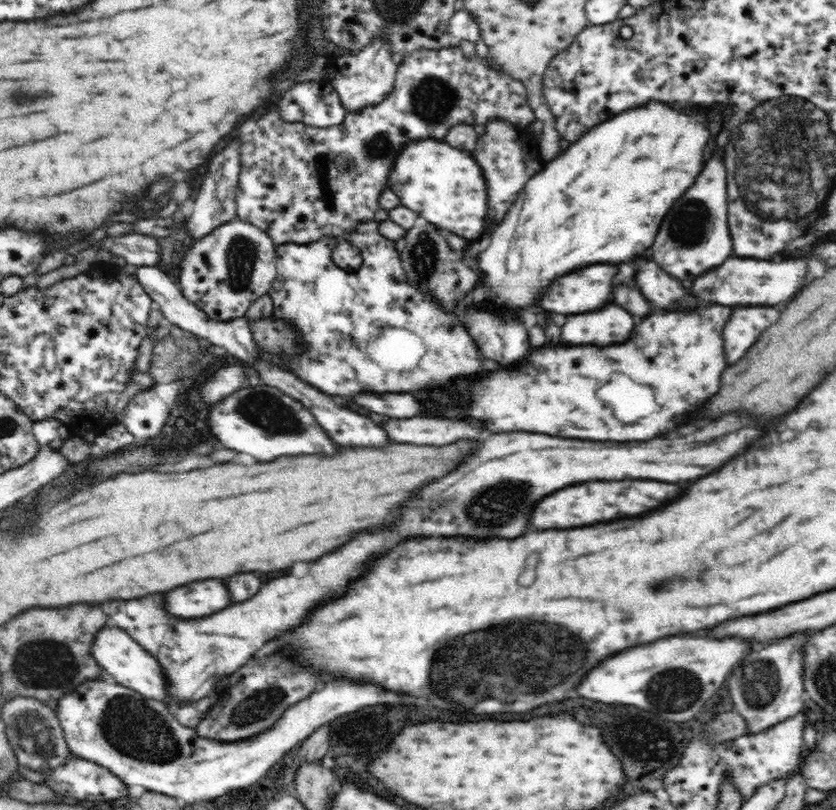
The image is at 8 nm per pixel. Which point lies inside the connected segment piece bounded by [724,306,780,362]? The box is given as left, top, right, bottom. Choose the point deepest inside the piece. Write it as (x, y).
(746, 323)

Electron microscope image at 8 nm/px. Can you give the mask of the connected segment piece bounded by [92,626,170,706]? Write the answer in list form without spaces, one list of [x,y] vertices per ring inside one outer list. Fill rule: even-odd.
[[[104,626],[104,630],[100,630],[100,634],[96,634],[96,640],[92,644],[92,654],[104,672],[114,678],[120,686],[135,690],[146,698],[160,700],[166,706],[170,704],[169,694],[165,692],[166,679],[160,663],[150,656],[140,644],[136,644],[122,628]]]

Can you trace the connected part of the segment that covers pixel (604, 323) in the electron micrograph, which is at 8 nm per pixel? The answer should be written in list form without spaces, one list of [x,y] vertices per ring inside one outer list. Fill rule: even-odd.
[[[606,304],[596,312],[566,316],[562,338],[566,342],[618,342],[618,338],[626,338],[630,326],[634,320],[624,308]]]

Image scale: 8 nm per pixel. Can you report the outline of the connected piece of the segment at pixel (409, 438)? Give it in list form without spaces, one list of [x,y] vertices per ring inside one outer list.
[[[386,418],[382,428],[394,442],[438,442],[442,446],[442,442],[450,442],[450,438],[462,438],[462,434],[474,434],[476,440],[481,439],[474,426],[454,426],[454,422],[438,422],[438,418]]]

